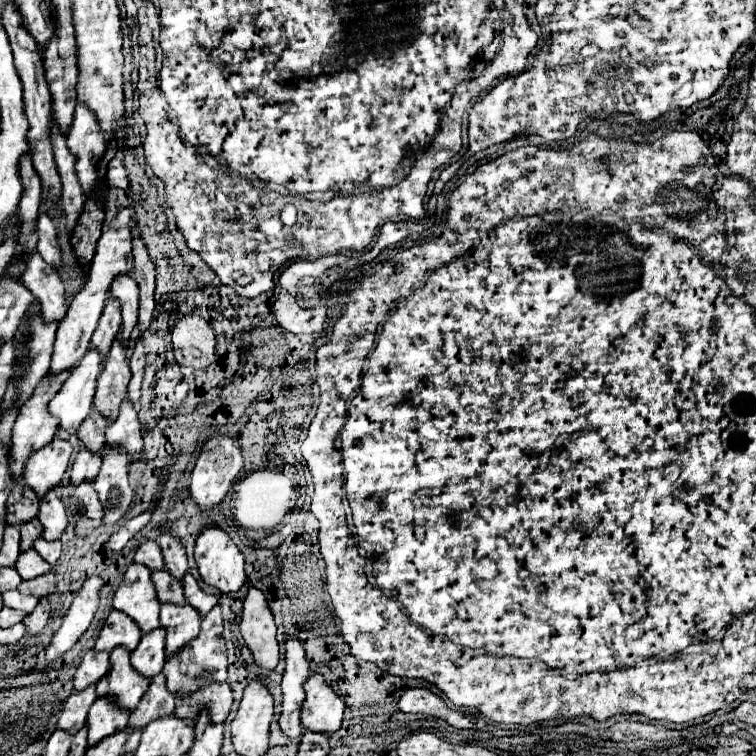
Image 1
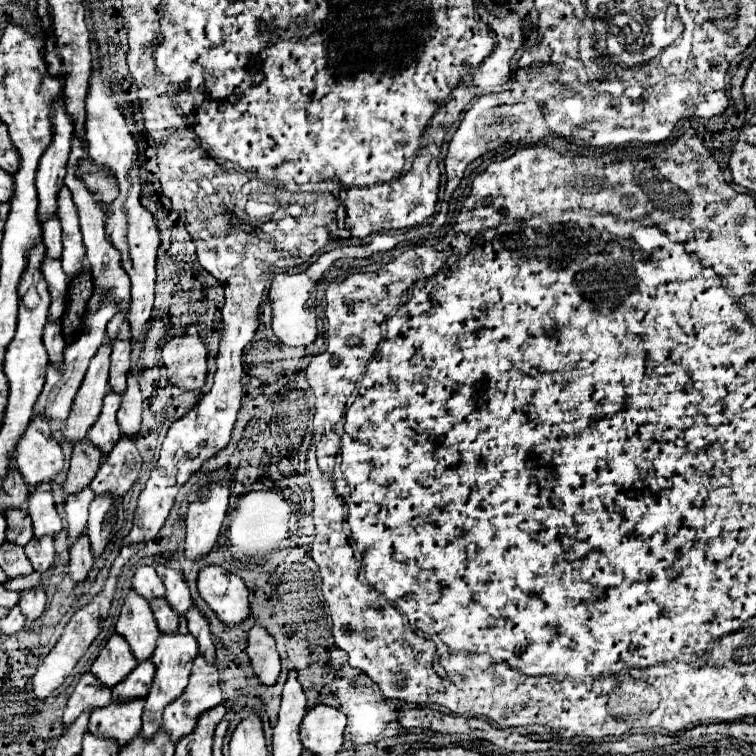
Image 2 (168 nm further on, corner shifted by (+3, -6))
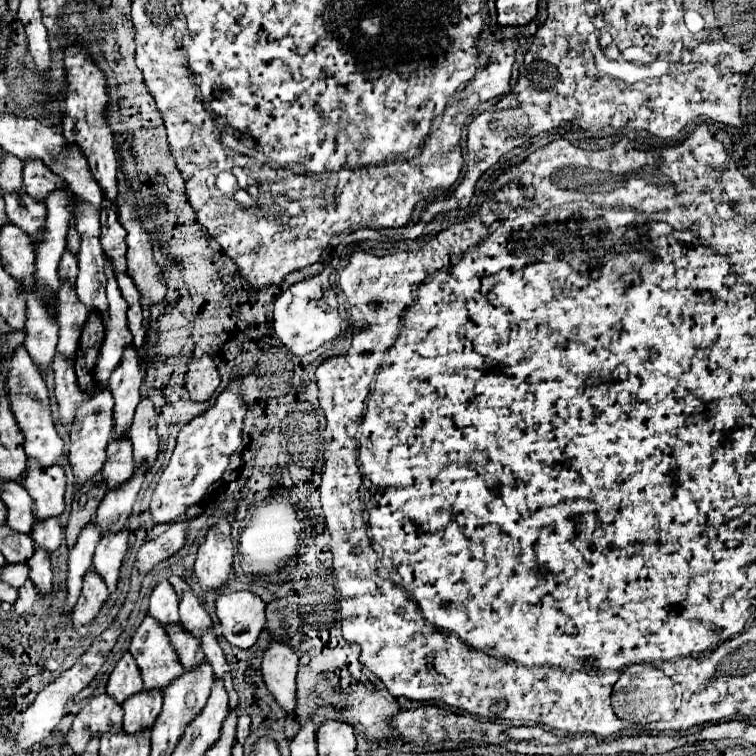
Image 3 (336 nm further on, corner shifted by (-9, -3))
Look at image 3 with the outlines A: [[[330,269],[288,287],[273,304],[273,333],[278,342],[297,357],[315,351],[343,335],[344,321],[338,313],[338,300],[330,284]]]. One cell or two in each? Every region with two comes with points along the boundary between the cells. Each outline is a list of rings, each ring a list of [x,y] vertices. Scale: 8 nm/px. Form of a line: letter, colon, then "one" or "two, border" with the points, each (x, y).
A: one

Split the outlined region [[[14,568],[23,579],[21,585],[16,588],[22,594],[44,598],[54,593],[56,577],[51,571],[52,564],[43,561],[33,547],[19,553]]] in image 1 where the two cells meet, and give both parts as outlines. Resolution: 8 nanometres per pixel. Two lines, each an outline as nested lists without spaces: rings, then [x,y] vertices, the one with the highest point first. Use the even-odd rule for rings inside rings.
[[[33,547],[19,553],[14,568],[23,580],[35,579],[52,572],[52,564],[43,561]]]
[[[49,572],[48,574],[41,575],[35,579],[23,580],[21,585],[16,589],[19,590],[19,592],[22,592],[22,594],[32,594],[33,596],[37,596],[37,598],[44,598],[54,593],[56,589],[55,578],[55,574]]]

